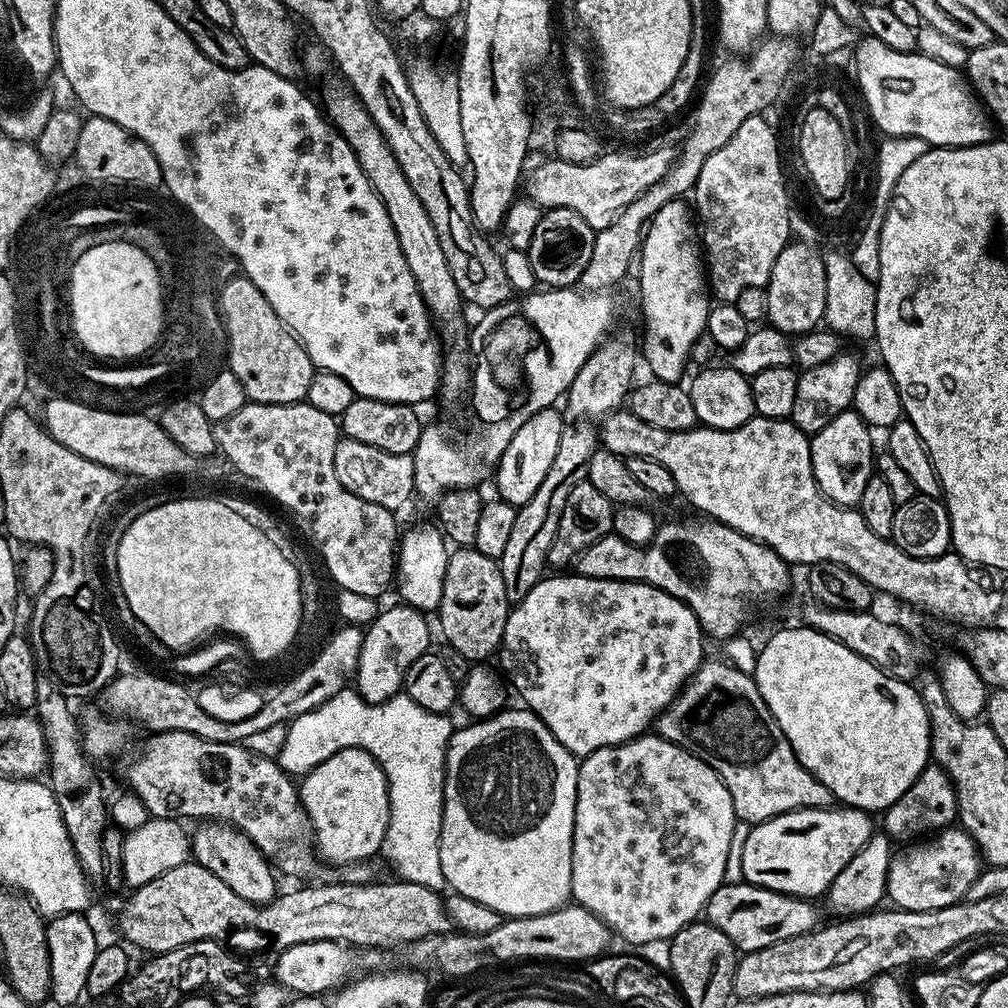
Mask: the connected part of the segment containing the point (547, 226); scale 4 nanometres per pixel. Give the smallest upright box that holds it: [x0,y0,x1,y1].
[527,208,596,288]

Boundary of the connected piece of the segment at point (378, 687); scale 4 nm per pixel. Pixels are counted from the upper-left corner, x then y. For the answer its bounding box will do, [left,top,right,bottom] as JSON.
[354,602,429,704]

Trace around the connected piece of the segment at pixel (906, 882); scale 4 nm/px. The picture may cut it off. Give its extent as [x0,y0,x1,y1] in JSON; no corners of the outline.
[887,826,982,912]

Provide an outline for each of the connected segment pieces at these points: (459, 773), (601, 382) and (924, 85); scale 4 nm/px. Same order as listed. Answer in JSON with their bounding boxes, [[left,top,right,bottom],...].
[[440,706,580,917],[498,336,638,602],[854,34,993,148]]

